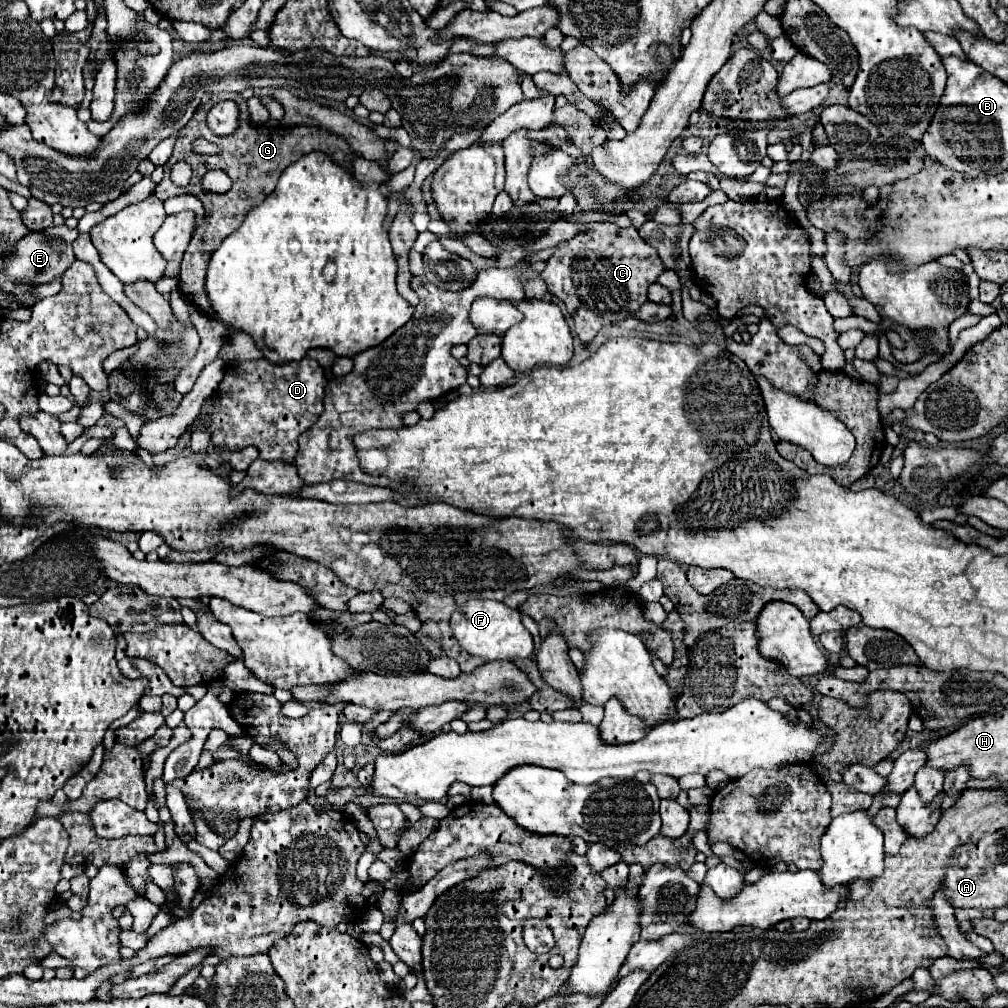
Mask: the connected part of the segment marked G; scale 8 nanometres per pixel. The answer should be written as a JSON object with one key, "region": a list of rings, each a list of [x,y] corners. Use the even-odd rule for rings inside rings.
{"region":[[[221,92],[221,94],[214,95],[213,98],[211,98],[211,102],[207,102],[207,104],[201,106],[201,108],[199,108],[197,112],[195,112],[195,116],[193,116],[193,118],[189,120],[189,124],[187,124],[187,126],[185,126],[185,128],[183,128],[183,130],[181,130],[181,132],[177,134],[177,138],[175,138],[175,150],[173,150],[173,154],[171,154],[169,162],[165,164],[165,176],[163,176],[161,184],[159,184],[157,188],[155,188],[155,196],[157,196],[157,198],[159,198],[161,202],[165,202],[167,198],[173,198],[173,196],[179,196],[179,194],[193,194],[193,196],[201,198],[201,202],[203,202],[203,206],[205,206],[205,210],[207,210],[207,216],[209,216],[209,222],[207,222],[207,226],[205,226],[205,234],[203,234],[203,244],[205,244],[205,246],[203,246],[203,250],[205,250],[207,254],[213,254],[213,252],[215,252],[215,250],[217,250],[217,248],[221,246],[221,242],[223,242],[223,240],[225,240],[227,236],[231,236],[231,234],[233,234],[233,232],[235,232],[235,230],[237,230],[237,228],[241,226],[239,218],[245,218],[245,216],[247,216],[247,214],[249,214],[249,212],[251,212],[251,210],[253,210],[255,206],[259,206],[259,204],[261,204],[261,202],[263,202],[263,200],[265,200],[265,198],[267,198],[267,196],[269,196],[269,194],[271,194],[271,192],[275,190],[275,186],[277,186],[277,180],[279,180],[281,172],[283,172],[283,170],[285,170],[285,168],[287,168],[289,164],[297,162],[297,160],[299,160],[299,158],[301,158],[303,154],[309,154],[309,152],[325,152],[325,154],[327,154],[327,156],[329,156],[329,158],[331,158],[331,160],[333,160],[333,162],[335,162],[337,166],[345,168],[347,172],[351,172],[351,170],[353,170],[353,160],[355,160],[355,158],[359,156],[357,152],[353,152],[353,150],[349,148],[349,144],[347,144],[347,140],[345,140],[345,138],[341,138],[341,136],[337,136],[337,134],[331,134],[331,132],[325,132],[323,128],[317,128],[317,126],[291,126],[291,128],[289,128],[289,126],[281,126],[281,124],[279,124],[279,126],[275,126],[275,128],[267,128],[267,126],[263,126],[263,124],[253,124],[253,122],[251,122],[251,118],[249,118],[249,110],[247,110],[247,102],[243,100],[243,96],[241,96],[241,94],[229,94],[229,92]],[[223,98],[225,98],[225,100],[227,100],[227,98],[231,98],[231,100],[235,100],[235,102],[237,102],[237,106],[239,106],[239,110],[241,110],[241,124],[239,124],[239,128],[237,128],[237,132],[235,132],[233,136],[227,136],[227,138],[217,138],[217,136],[211,136],[211,130],[207,128],[207,122],[205,122],[205,118],[203,118],[203,116],[205,116],[205,114],[209,112],[209,109],[211,108],[211,106],[213,106],[213,104],[215,104],[215,102],[219,102],[219,100],[223,100]],[[199,136],[201,136],[201,138],[205,138],[205,140],[209,140],[209,142],[213,142],[213,144],[217,144],[217,146],[221,146],[221,150],[223,150],[223,152],[221,152],[219,156],[199,156],[199,154],[193,154],[193,150],[191,150],[191,144],[193,144],[193,140],[195,140],[195,138],[199,138]],[[177,158],[179,158],[179,160],[185,160],[185,162],[189,162],[189,164],[191,164],[191,168],[193,168],[193,178],[191,178],[189,186],[185,186],[185,188],[177,188],[177,186],[173,186],[173,184],[171,184],[171,180],[169,180],[169,172],[171,172],[171,166],[173,166],[173,164],[177,162]],[[215,168],[223,170],[223,172],[225,172],[225,174],[229,174],[229,178],[233,180],[233,188],[231,188],[231,190],[229,190],[227,194],[221,194],[221,196],[213,196],[213,194],[207,194],[207,192],[203,192],[203,190],[201,190],[201,178],[205,176],[205,172],[209,172],[209,170],[215,170]]]}

